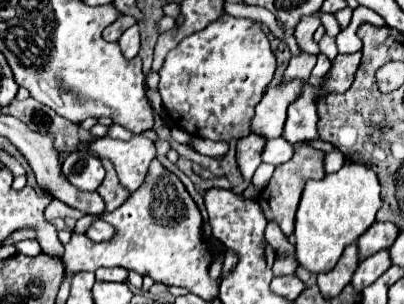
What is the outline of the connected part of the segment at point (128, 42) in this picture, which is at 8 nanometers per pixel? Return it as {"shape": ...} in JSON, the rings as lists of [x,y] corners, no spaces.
{"shape":[[[131,26],[129,30],[123,32],[123,36],[119,38],[119,46],[125,58],[133,58],[139,52],[139,26]]]}

